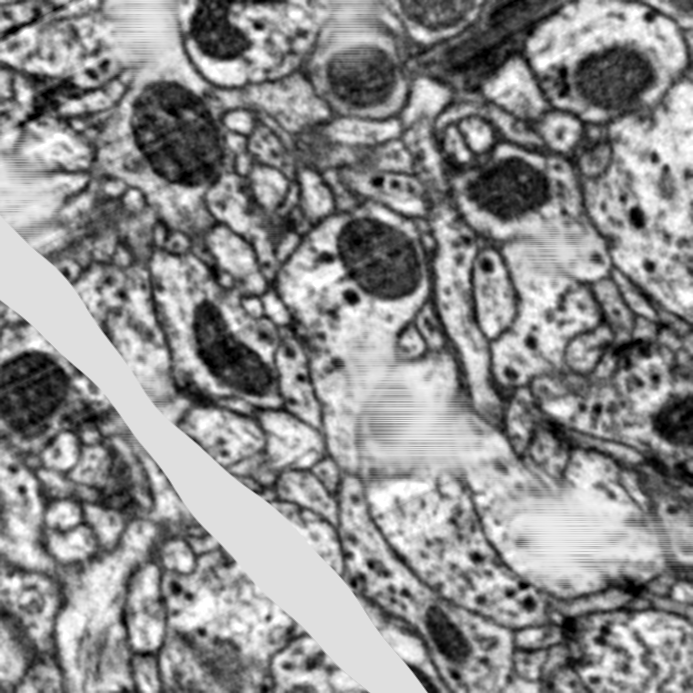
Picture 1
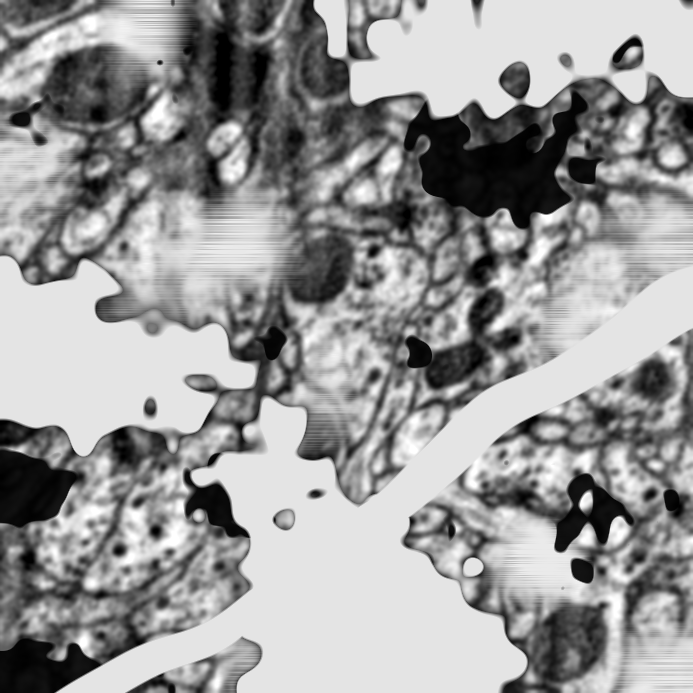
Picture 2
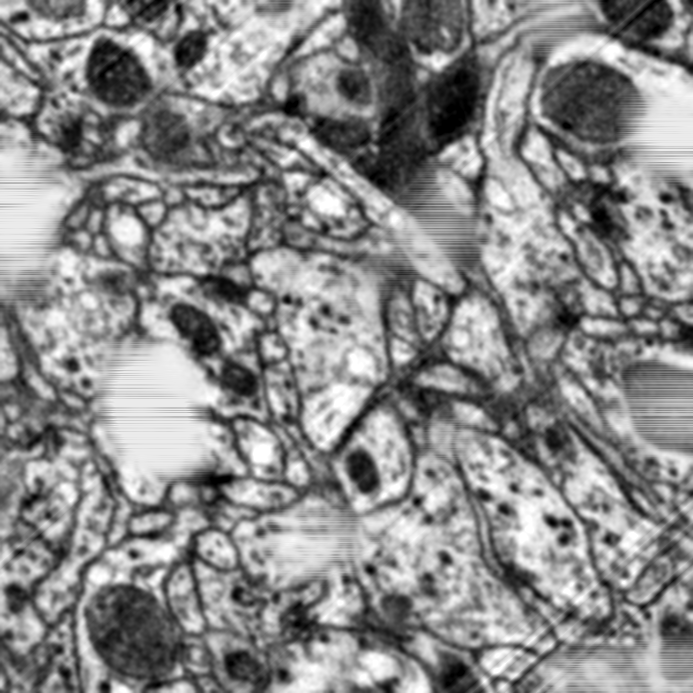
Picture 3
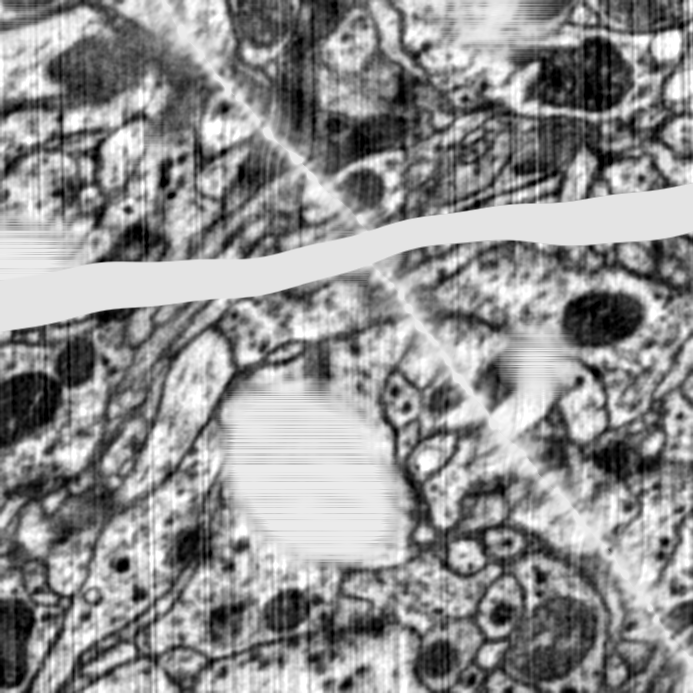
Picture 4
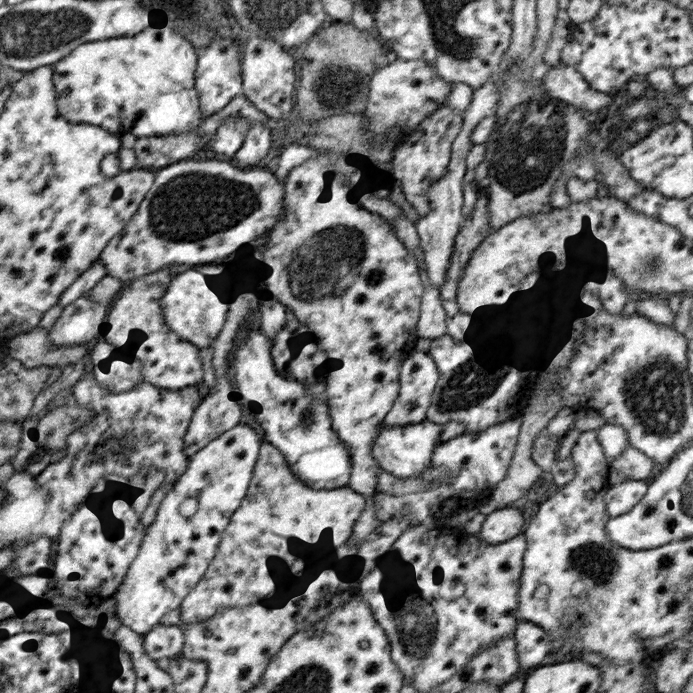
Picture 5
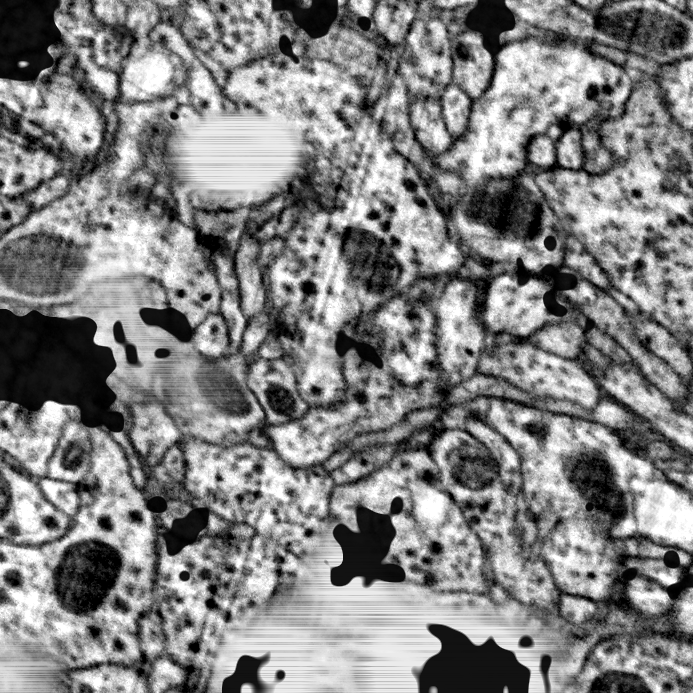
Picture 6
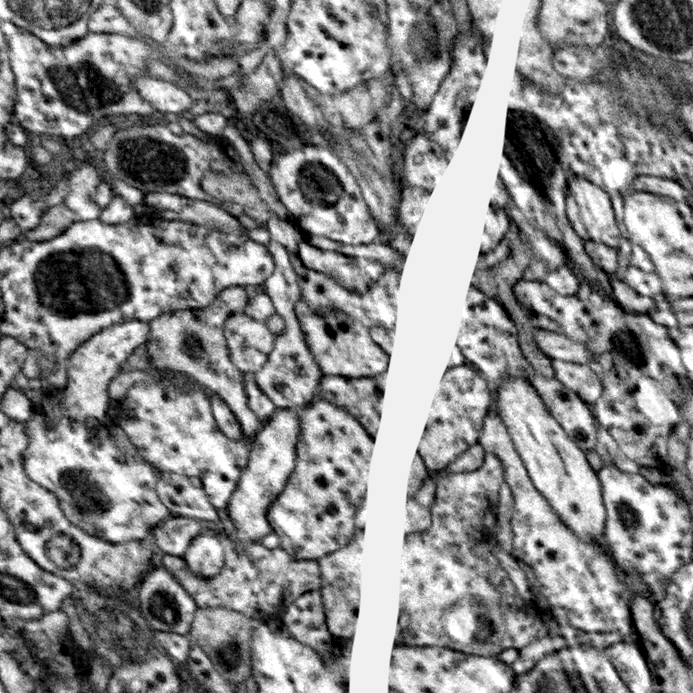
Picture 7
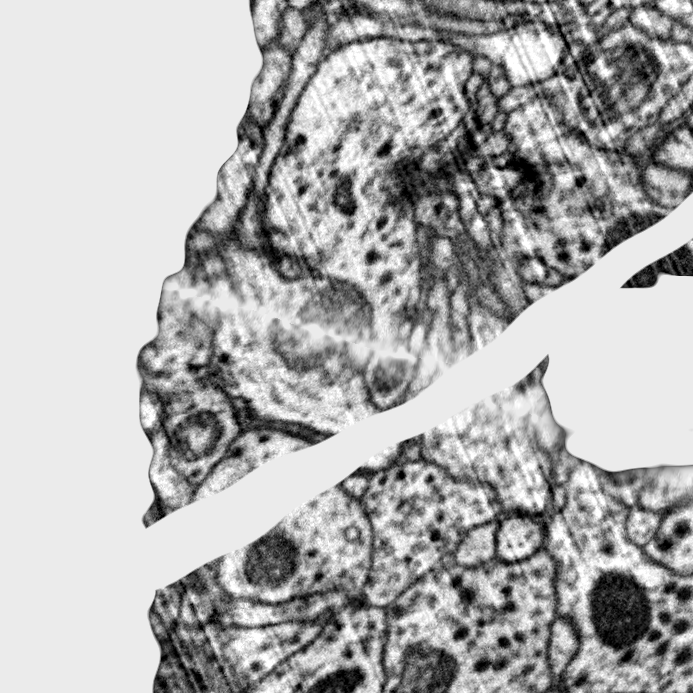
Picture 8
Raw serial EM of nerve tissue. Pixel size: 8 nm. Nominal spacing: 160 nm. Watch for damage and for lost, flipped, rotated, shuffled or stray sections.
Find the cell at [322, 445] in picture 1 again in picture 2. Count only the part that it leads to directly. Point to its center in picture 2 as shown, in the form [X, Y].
[576, 648]

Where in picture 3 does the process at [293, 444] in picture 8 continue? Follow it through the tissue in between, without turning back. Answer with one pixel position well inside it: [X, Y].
[418, 573]

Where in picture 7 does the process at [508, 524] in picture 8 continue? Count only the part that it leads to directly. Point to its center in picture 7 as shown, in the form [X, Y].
[207, 557]

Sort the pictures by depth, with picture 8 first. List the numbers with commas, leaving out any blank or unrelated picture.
8, 6, 5, 1, 2, 3, 4, 7

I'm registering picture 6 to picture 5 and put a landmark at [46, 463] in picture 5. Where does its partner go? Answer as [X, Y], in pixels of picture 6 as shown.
[646, 463]

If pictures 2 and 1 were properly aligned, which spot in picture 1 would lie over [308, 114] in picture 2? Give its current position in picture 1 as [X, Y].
[385, 120]

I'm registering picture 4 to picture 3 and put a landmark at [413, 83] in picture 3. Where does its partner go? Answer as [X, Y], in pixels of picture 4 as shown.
[285, 70]

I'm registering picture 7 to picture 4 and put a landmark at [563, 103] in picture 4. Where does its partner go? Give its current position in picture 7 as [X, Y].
[124, 104]

